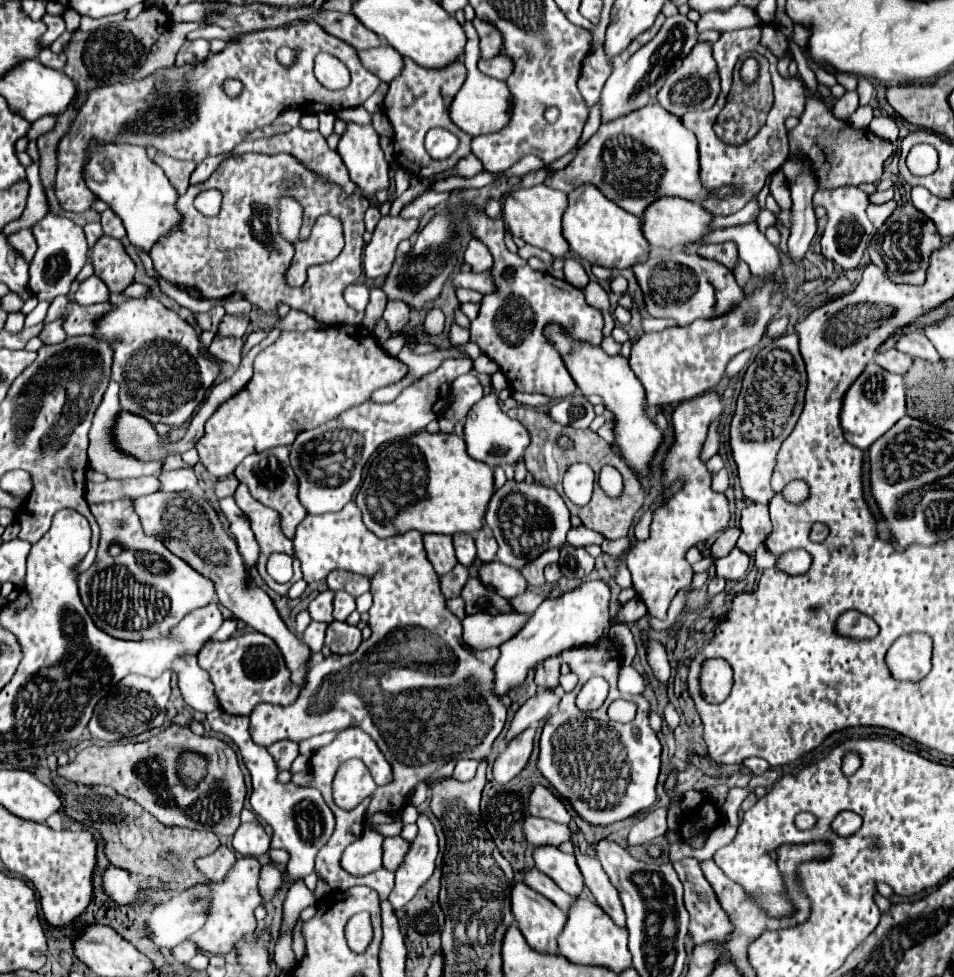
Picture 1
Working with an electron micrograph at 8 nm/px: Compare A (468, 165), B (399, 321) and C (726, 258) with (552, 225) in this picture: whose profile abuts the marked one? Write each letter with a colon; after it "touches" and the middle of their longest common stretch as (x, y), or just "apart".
A: apart
B: apart
C: apart

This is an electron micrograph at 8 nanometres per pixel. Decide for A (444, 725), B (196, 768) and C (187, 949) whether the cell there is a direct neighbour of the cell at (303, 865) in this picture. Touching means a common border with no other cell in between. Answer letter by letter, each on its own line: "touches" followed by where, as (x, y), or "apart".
A: touches (251, 736)
B: apart
C: apart

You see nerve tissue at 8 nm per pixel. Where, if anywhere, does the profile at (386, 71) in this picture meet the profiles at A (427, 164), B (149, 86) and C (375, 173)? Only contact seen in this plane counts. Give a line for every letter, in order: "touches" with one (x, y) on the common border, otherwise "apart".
A: touches (400, 73)
B: touches (367, 68)
C: apart

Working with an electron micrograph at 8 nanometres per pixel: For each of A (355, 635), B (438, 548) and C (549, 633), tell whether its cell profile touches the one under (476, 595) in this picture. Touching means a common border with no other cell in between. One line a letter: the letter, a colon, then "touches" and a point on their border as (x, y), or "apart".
A: apart
B: apart
C: apart

